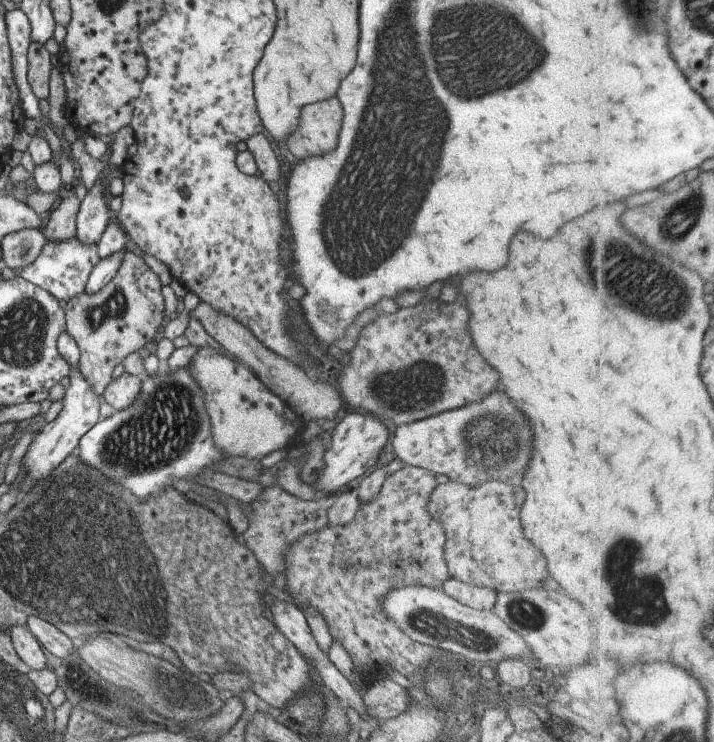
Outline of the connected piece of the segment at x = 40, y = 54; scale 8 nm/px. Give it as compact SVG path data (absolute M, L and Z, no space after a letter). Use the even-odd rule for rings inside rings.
M35 41L31 42L27 51L27 80L32 88L32 93L39 100L49 96L53 52L52 48Z

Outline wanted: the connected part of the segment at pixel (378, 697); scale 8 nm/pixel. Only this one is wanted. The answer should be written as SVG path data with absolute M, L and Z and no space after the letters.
M378 677L362 696L369 713L382 722L405 714L411 706L409 690L393 682L390 677Z

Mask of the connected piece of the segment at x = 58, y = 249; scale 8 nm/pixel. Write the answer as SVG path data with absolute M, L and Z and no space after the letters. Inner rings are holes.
M74 238L72 241L46 243L33 264L14 273L48 292L56 301L68 303L84 292L88 278L99 261L96 245L82 245Z

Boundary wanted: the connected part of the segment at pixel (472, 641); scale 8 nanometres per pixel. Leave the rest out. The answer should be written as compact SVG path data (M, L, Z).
M426 586L400 588L385 597L382 608L411 640L464 655L473 668L506 658L524 658L536 665L535 654L525 640L518 632L506 626L500 616L490 609L474 609L462 605L442 589Z

